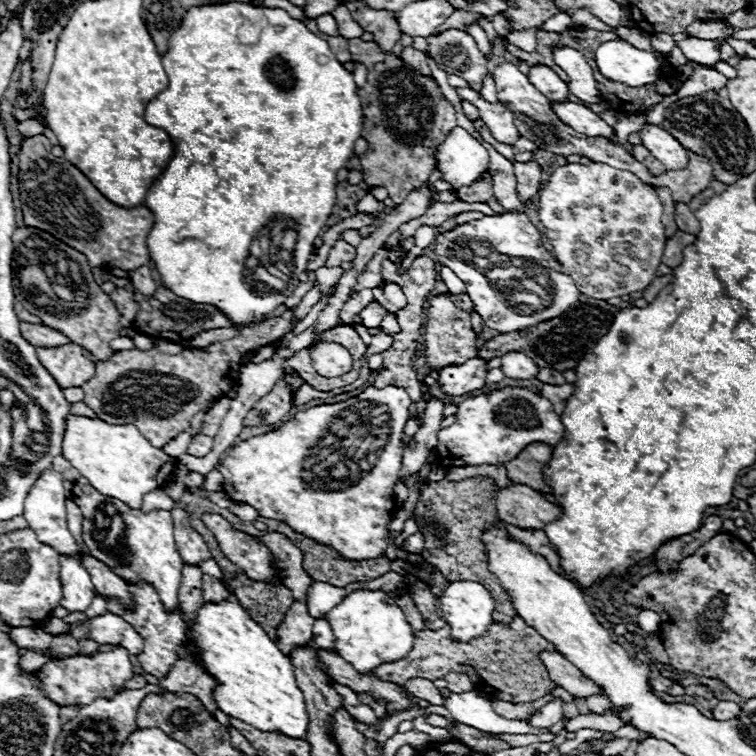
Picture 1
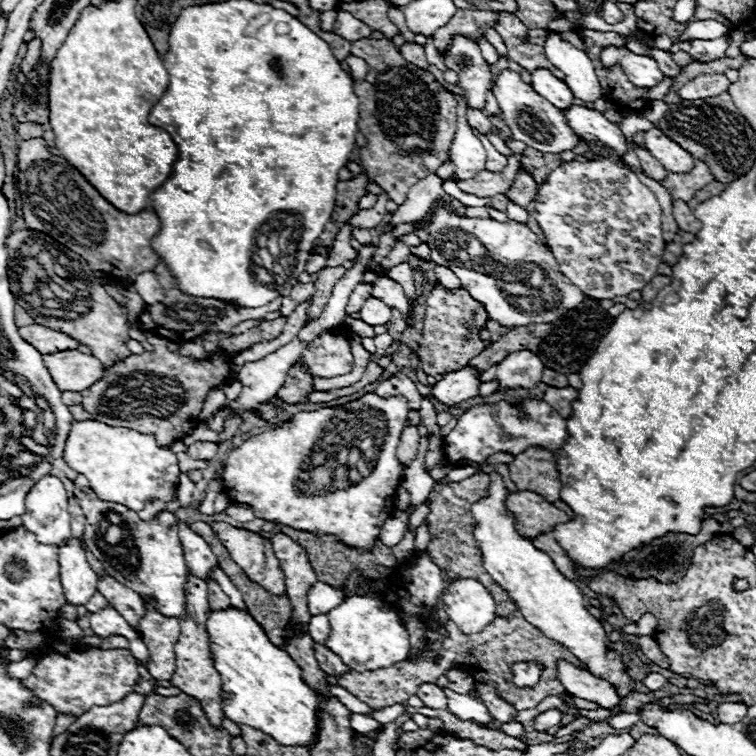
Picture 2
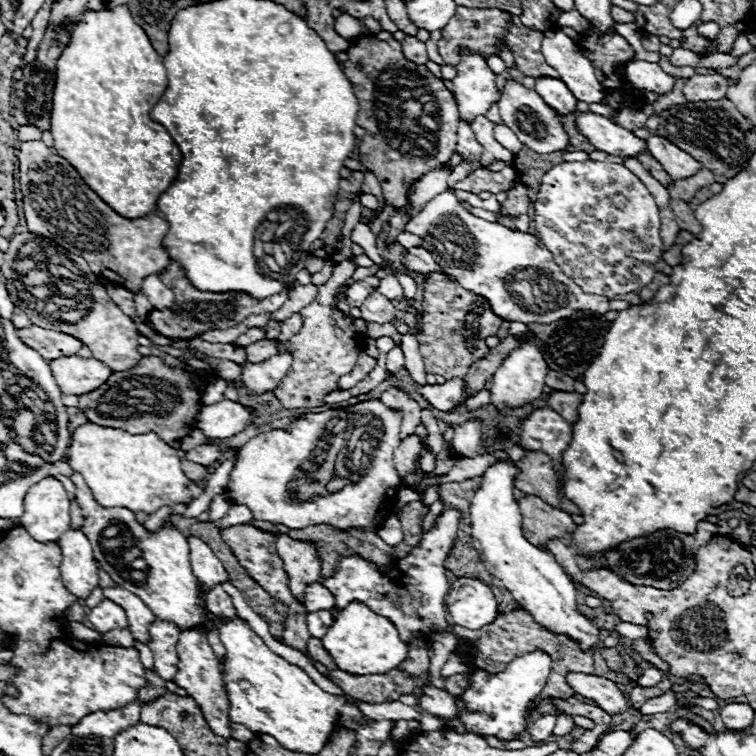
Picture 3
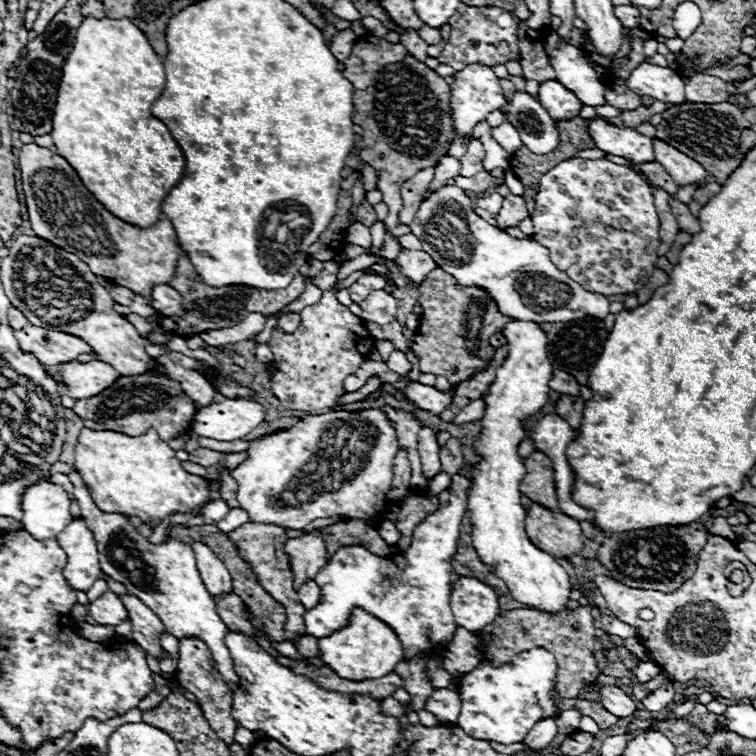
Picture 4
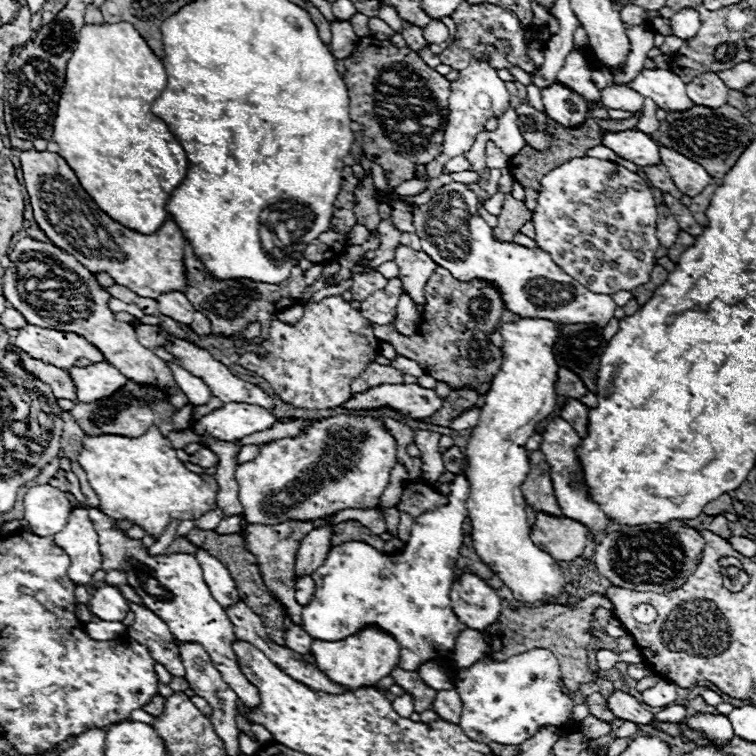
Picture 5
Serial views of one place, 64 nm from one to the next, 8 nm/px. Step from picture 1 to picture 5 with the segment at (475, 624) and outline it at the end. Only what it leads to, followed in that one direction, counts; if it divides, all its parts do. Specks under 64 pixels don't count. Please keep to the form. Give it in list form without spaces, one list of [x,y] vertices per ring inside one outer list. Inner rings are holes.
[[[462,574],[452,584],[452,610],[470,630],[484,630],[500,616],[500,596],[474,574]]]

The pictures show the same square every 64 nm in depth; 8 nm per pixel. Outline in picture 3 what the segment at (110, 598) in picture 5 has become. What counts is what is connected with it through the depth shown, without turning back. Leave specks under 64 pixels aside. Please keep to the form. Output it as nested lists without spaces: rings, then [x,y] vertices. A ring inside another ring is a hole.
[[[108,598],[102,600],[96,608],[88,610],[88,620],[92,622],[92,628],[100,634],[106,634],[116,628],[128,628],[124,610]]]

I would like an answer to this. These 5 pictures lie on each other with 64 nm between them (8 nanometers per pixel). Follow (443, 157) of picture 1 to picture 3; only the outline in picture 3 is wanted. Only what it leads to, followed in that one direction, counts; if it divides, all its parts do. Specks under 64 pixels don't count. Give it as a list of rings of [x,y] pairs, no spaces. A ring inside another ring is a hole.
[[[460,120],[460,124],[458,124],[458,144],[456,144],[456,152],[466,162],[480,162],[482,160],[484,148],[476,140],[470,124],[466,124],[464,120]]]

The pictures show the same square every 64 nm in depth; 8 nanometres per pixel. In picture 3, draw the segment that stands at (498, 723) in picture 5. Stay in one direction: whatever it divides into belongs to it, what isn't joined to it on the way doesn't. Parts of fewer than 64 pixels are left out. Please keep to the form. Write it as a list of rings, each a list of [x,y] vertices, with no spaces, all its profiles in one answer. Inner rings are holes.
[[[532,652],[522,658],[516,658],[508,664],[508,668],[500,674],[488,674],[486,670],[476,670],[470,676],[470,688],[462,694],[464,702],[472,712],[460,714],[460,720],[466,724],[468,730],[494,734],[500,740],[518,738],[520,732],[526,728],[524,712],[528,700],[532,700],[546,684],[550,674],[550,656],[544,652]]]

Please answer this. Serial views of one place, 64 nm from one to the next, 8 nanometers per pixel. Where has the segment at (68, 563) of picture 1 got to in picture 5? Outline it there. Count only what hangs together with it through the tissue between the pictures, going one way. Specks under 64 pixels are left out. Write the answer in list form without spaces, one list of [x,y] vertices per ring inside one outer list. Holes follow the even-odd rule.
[[[82,506],[72,510],[68,526],[54,534],[54,542],[70,556],[70,580],[76,586],[88,586],[102,566],[102,554],[98,550],[98,534]]]

